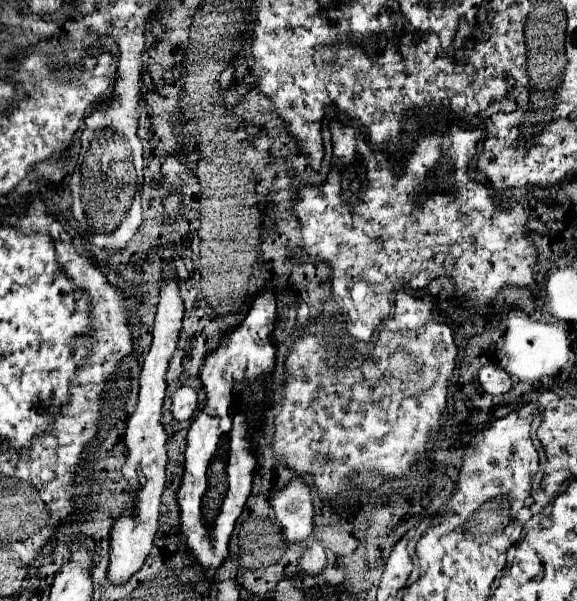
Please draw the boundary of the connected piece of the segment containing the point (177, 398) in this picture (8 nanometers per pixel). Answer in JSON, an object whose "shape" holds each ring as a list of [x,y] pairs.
{"shape":[[[180,386],[174,394],[172,394],[172,416],[176,422],[184,422],[190,420],[194,410],[198,406],[198,396],[196,390],[192,390],[190,386]]]}

